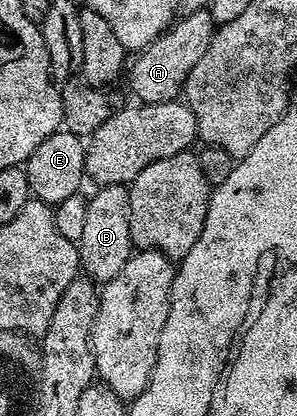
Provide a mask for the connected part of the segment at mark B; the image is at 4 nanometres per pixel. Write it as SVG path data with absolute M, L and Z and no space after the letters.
M101 185L97 189L96 195L88 198L88 207L86 208L86 221L82 231L82 240L80 247L80 264L83 273L91 278L97 284L109 282L122 268L127 264L128 259L134 253L132 237L130 236L130 196L128 195L127 185Z

